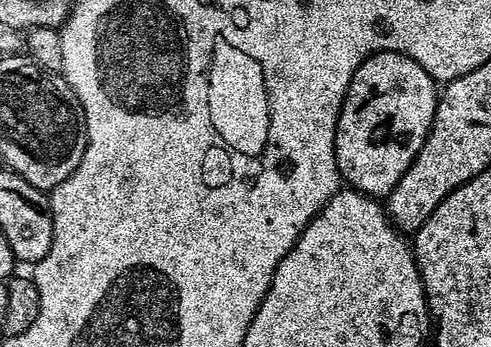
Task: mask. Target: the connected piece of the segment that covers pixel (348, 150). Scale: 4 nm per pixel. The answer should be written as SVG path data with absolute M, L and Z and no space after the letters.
M375 52L354 74L336 120L336 165L349 189L386 198L414 162L434 122L438 84L401 52Z

